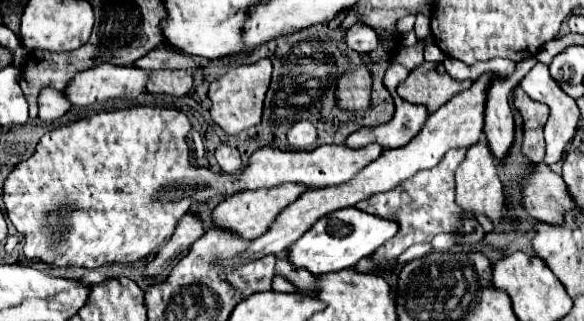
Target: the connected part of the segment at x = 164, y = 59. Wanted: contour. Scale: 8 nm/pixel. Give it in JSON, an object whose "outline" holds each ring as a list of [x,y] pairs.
{"outline":[[[163,42],[157,48],[153,48],[153,52],[147,52],[143,58],[135,60],[133,66],[145,68],[145,70],[165,70],[165,68],[177,70],[177,68],[197,68],[197,66],[203,66],[203,62],[199,62]]]}

